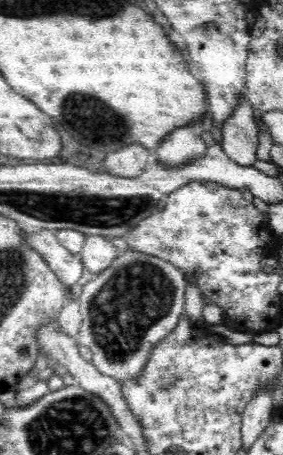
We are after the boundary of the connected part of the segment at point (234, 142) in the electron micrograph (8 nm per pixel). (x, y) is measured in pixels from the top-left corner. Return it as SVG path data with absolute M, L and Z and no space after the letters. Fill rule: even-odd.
M246 92L222 125L223 150L242 166L252 166L258 157L258 128Z

